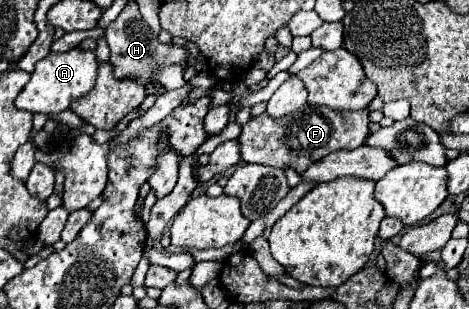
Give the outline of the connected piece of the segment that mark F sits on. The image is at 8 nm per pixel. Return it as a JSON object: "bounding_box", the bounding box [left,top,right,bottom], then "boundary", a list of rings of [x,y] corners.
{"bounding_box":[238,104,368,174],"boundary":[[[304,104],[288,116],[272,118],[266,112],[250,118],[238,136],[242,160],[248,164],[264,164],[274,168],[292,168],[298,174],[306,172],[304,156],[308,162],[326,158],[332,150],[354,150],[364,144],[368,136],[368,110],[332,110],[328,106]]]}

